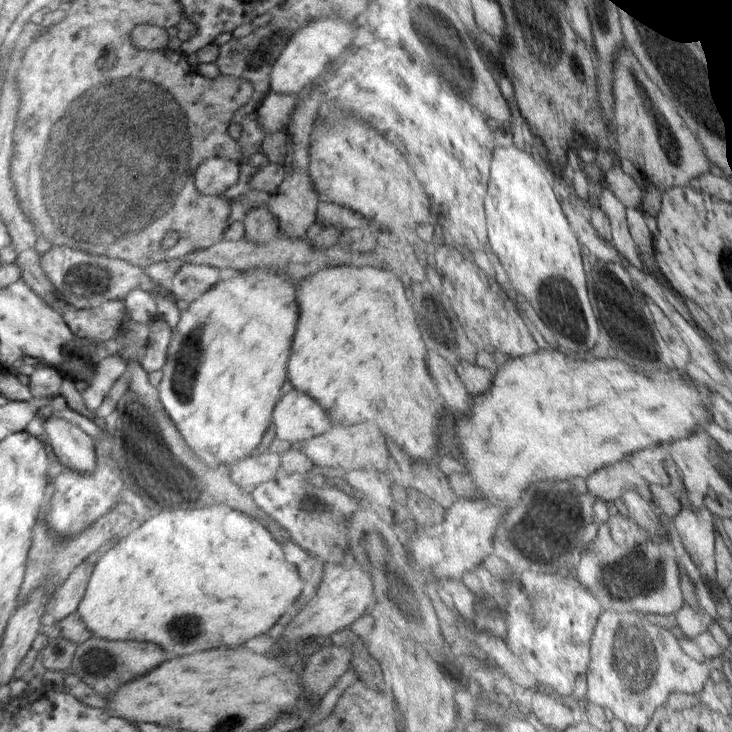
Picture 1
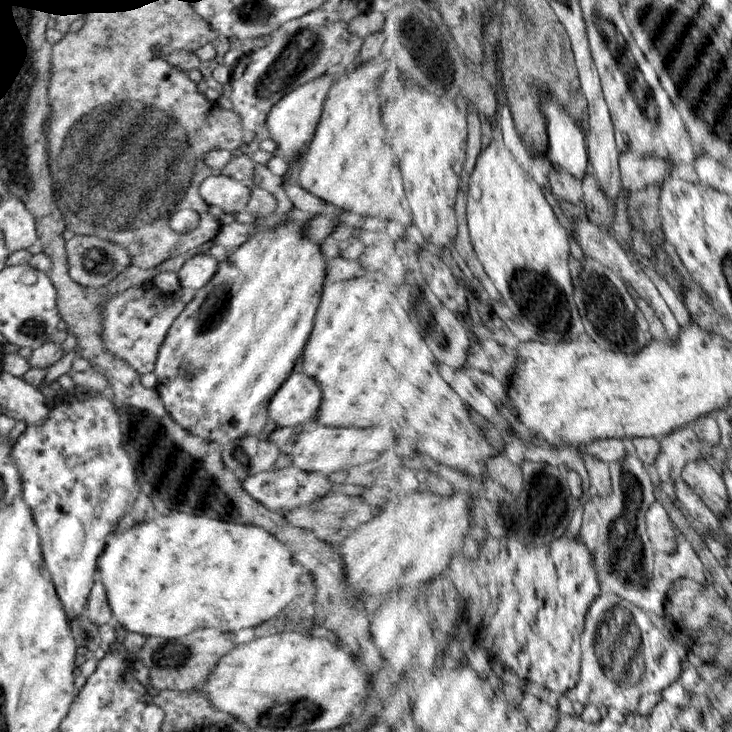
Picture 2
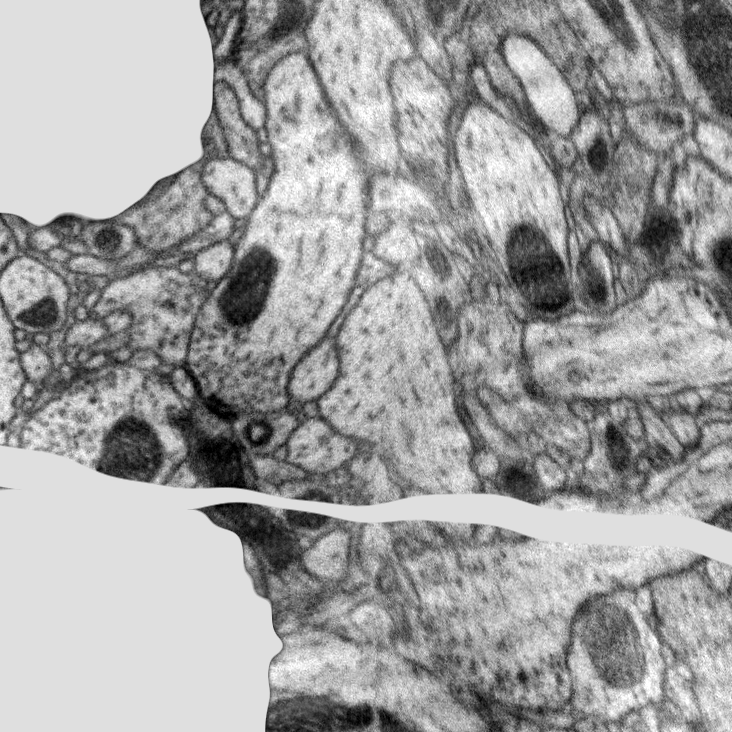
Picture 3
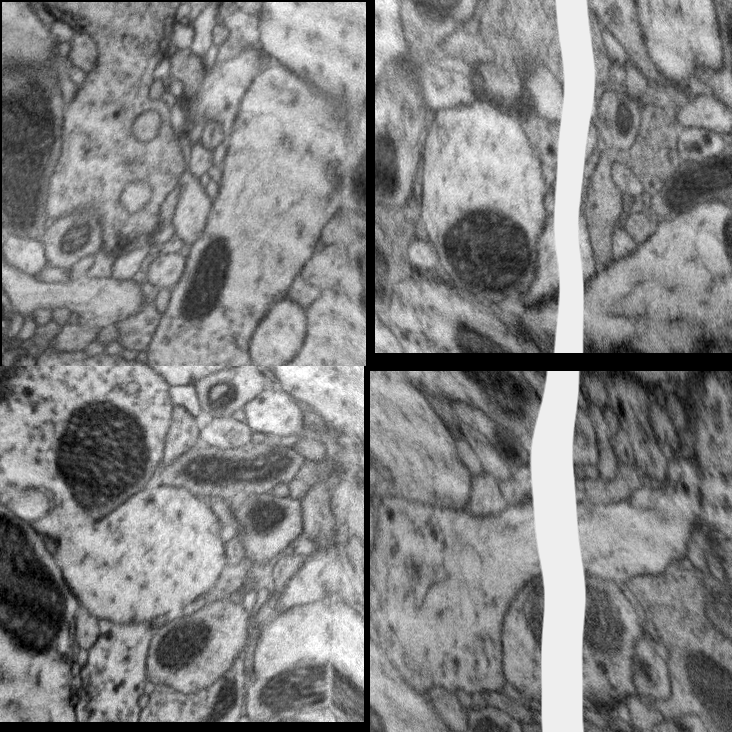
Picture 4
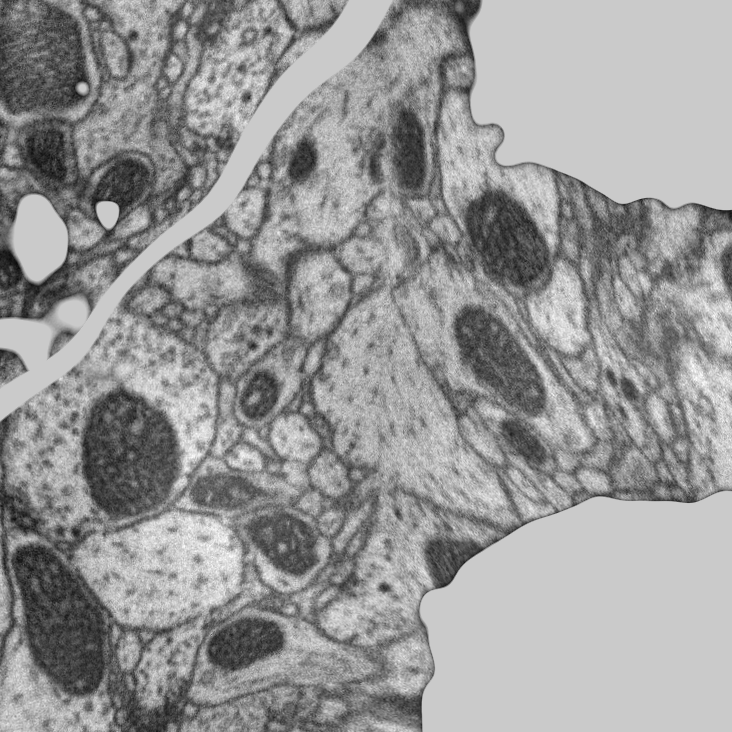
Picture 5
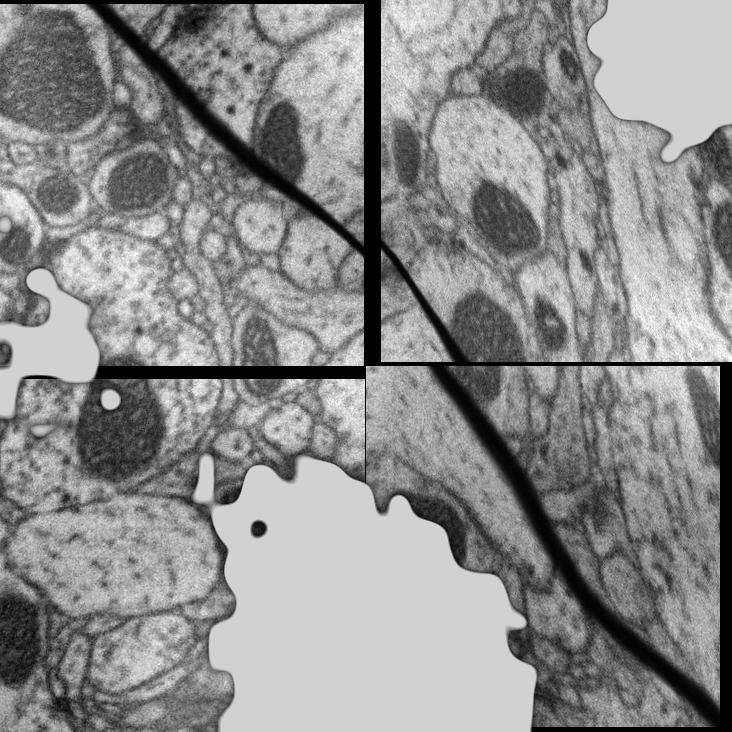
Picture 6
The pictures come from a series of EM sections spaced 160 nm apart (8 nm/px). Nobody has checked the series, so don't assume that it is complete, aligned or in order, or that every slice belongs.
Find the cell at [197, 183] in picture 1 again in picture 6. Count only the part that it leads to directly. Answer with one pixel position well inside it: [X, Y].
[261, 227]

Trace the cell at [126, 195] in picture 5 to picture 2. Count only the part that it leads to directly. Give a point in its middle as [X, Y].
[92, 262]

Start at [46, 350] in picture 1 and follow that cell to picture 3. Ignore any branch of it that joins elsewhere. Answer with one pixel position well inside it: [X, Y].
[33, 296]

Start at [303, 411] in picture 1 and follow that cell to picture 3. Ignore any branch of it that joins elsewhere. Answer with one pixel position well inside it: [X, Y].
[312, 377]

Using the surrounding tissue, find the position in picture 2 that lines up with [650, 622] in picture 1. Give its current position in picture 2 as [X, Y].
[642, 624]

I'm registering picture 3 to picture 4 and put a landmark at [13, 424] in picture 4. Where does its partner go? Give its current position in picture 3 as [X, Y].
[48, 408]

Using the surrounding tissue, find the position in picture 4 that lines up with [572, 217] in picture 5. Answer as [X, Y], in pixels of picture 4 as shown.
[548, 195]

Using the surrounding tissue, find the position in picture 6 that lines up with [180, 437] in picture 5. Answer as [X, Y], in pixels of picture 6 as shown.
[180, 427]

